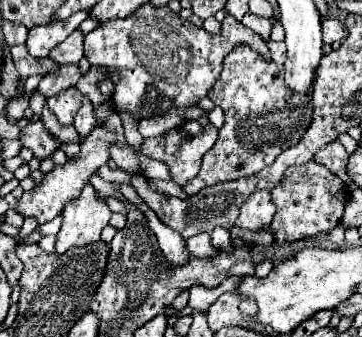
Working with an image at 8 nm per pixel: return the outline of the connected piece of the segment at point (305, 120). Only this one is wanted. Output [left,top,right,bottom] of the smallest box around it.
[184,45,314,193]

